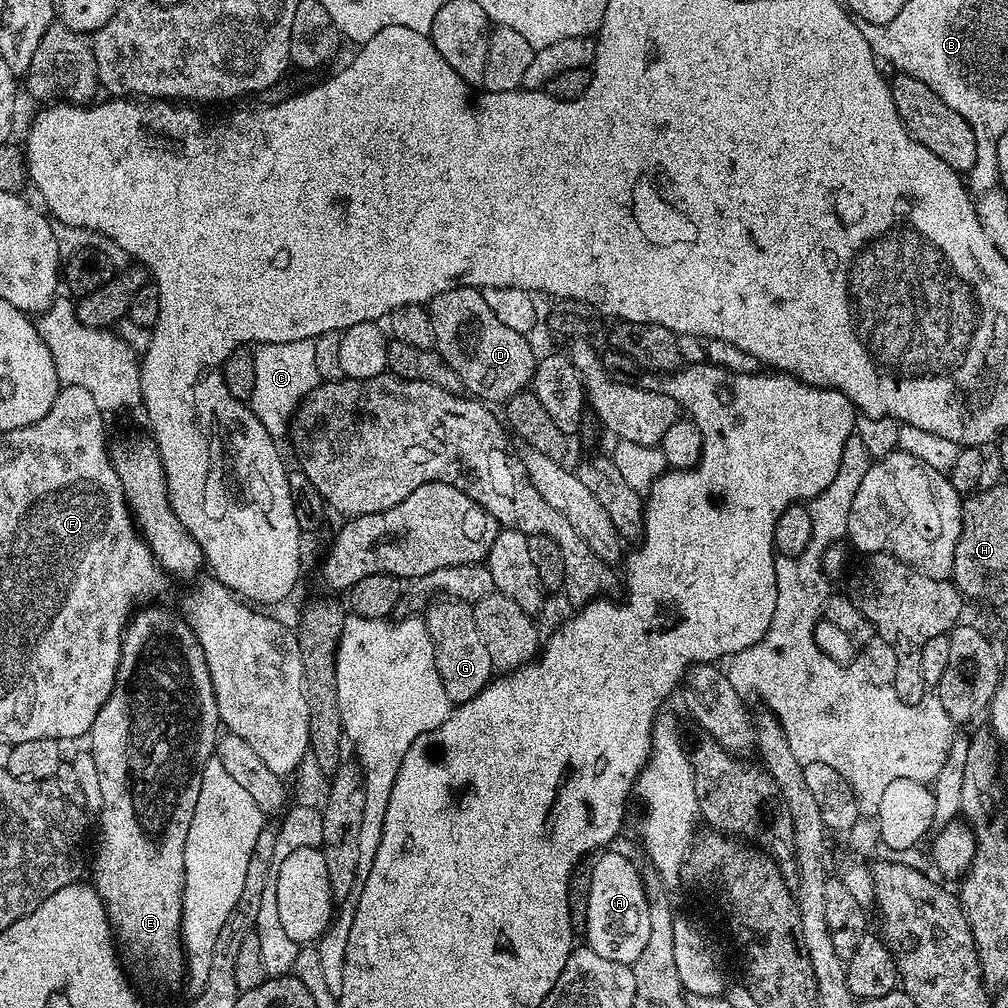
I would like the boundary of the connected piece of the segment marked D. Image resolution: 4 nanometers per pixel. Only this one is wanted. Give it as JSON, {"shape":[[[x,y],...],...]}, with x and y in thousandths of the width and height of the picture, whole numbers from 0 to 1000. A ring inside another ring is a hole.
{"shape":[[[447,286],[432,294],[424,308],[431,323],[432,348],[437,350],[446,367],[454,371],[471,396],[499,399],[527,382],[534,349],[528,346],[521,330],[506,327],[506,323],[490,315],[477,287]]]}

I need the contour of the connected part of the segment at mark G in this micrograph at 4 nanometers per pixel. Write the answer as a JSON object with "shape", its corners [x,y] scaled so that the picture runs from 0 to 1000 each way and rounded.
{"shape":[[[447,593],[430,595],[433,596],[426,601],[425,608],[420,608],[419,614],[427,629],[427,637],[431,641],[435,673],[449,699],[461,698],[488,678],[488,654],[482,645],[482,637],[478,637],[478,629],[474,629],[474,621],[468,608],[469,600]]]}

